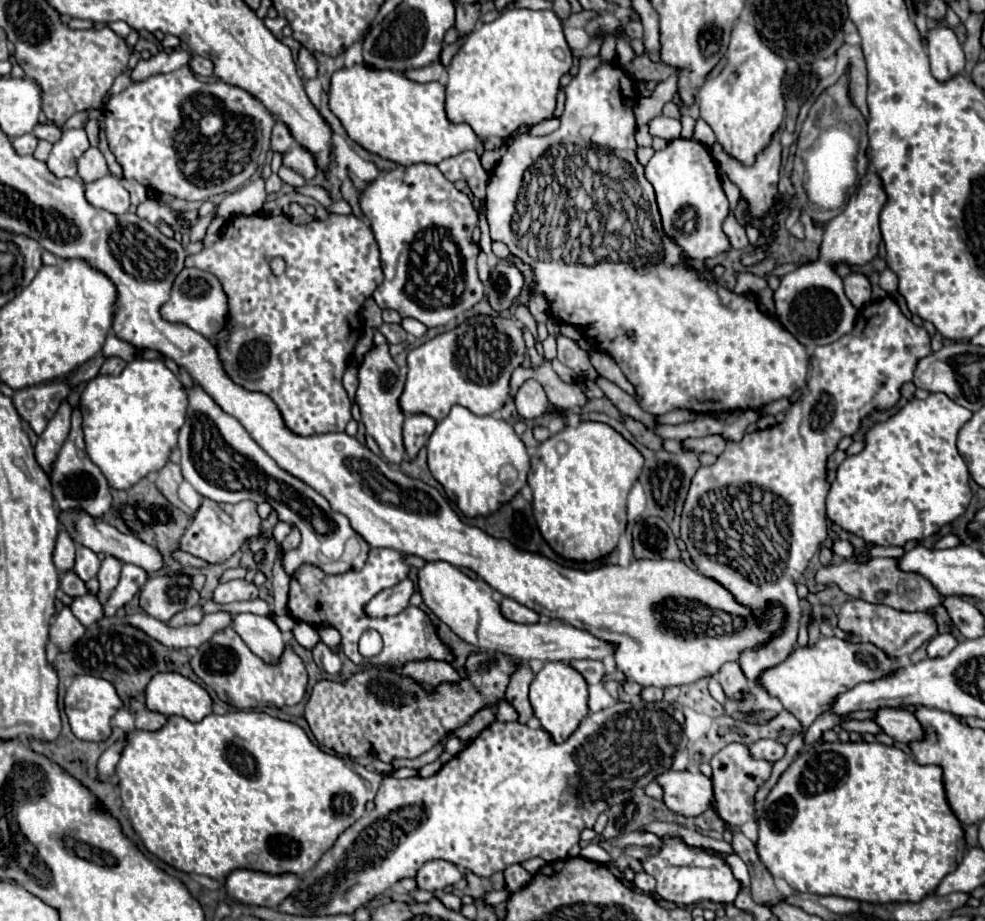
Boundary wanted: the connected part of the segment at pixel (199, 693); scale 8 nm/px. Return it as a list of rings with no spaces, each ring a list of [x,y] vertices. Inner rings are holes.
[[[158,672],[146,686],[146,706],[164,716],[184,716],[200,722],[210,714],[212,698],[208,692],[178,672]]]

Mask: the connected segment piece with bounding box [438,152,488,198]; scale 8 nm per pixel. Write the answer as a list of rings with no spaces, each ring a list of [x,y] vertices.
[[[462,152],[458,156],[446,158],[438,164],[438,170],[450,180],[466,180],[470,190],[478,196],[484,198],[486,196],[486,184],[488,184],[488,174],[486,170],[480,166],[480,160],[476,156],[476,152]]]

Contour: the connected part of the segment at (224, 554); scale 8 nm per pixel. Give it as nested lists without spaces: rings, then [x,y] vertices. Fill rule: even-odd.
[[[204,498],[204,504],[196,512],[192,526],[184,532],[180,540],[180,548],[190,552],[196,558],[202,558],[208,564],[222,564],[226,562],[246,540],[260,532],[260,516],[256,512],[256,504],[250,500],[238,504],[220,504],[214,500]]]

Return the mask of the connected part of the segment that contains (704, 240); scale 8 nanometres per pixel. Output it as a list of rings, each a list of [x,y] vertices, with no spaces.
[[[686,138],[670,140],[664,150],[652,156],[644,170],[656,190],[664,230],[684,248],[688,258],[708,260],[730,250],[728,236],[722,232],[722,222],[730,214],[730,202],[708,146]]]

